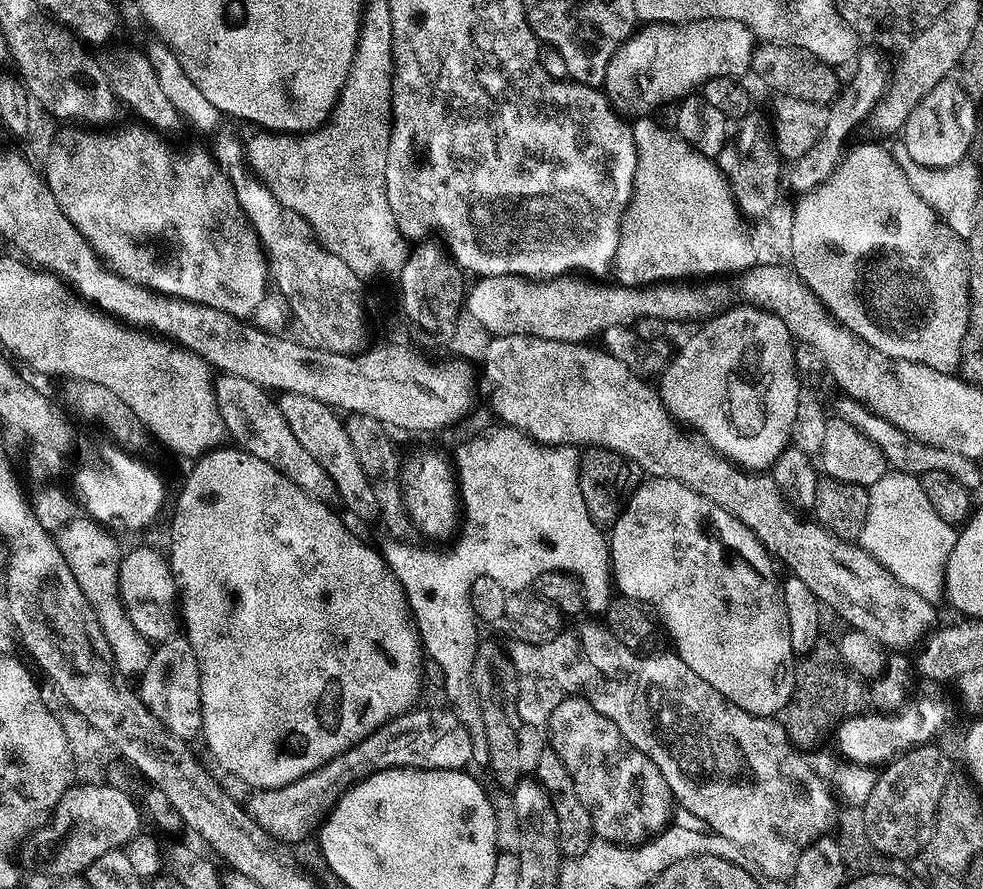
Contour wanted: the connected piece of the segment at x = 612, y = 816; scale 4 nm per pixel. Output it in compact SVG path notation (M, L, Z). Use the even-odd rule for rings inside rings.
M565 695L554 706L554 712L550 714L546 725L547 732L547 747L558 756L562 766L569 772L573 788L592 819L592 832L599 839L609 840L612 844L631 846L669 827L674 811L674 801L670 786L666 786L666 778L662 778L658 766L654 766L654 762L650 762L650 758L646 758L640 752L633 751L632 756L628 756L629 749L618 726L614 726L610 718L598 714L598 710L590 706L590 702L586 702L581 696Z

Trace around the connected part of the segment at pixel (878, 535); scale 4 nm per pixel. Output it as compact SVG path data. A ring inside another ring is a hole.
M888 470L882 478L878 478L878 482L874 482L868 488L868 508L865 510L864 525L860 527L858 543L878 563L886 566L886 570L890 570L890 574L894 574L894 578L898 578L902 586L910 586L910 590L929 598L941 595L944 586L944 564L956 545L957 535L957 529L947 524L934 510L930 498L926 498L926 490L922 490L917 477L909 476L906 472Z

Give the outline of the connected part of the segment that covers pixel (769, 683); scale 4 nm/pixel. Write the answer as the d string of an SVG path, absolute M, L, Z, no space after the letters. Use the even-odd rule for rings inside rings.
M654 476L645 481L645 484L644 481L637 483L636 487L632 489L623 510L616 518L616 523L610 528L610 539L607 543L610 553L610 575L614 581L615 591L621 597L640 601L654 612L656 608L655 615L658 620L658 615L660 615L660 620L664 623L669 638L672 639L671 647L676 655L682 658L682 662L686 662L686 666L690 666L690 670L694 670L694 674L698 674L698 678L710 682L710 686L714 686L714 690L718 690L718 694L722 694L730 702L734 702L734 706L742 706L742 710L755 716L775 717L777 714L783 713L784 708L788 705L790 694L794 690L796 669L790 642L790 630L784 613L784 601L780 598L781 585L778 583L778 576L776 580L775 570L772 569L773 557L768 554L744 556L744 544L755 545L757 543L756 536L741 520L734 518L734 514L730 514L722 506L710 502L710 498L690 490L690 486L661 476Z

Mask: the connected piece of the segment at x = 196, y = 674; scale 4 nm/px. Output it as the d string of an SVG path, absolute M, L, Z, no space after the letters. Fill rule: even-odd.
M173 634L153 647L146 670L138 677L141 702L164 723L168 731L181 738L192 738L201 731L200 671L187 635Z

